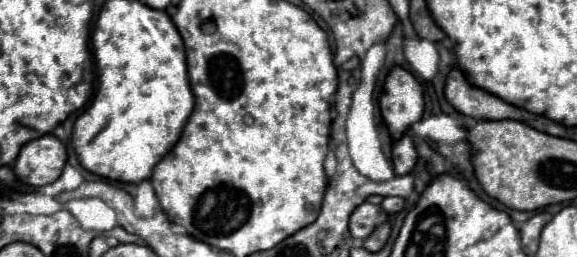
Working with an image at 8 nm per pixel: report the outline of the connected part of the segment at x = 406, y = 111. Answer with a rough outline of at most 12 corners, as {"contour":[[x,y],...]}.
{"contour":[[393,67],[379,95],[395,139],[423,115],[419,81]]}

